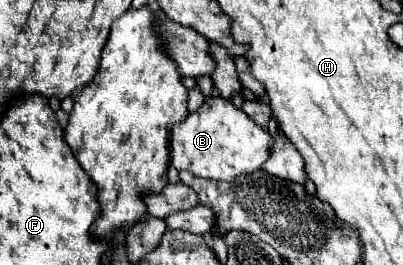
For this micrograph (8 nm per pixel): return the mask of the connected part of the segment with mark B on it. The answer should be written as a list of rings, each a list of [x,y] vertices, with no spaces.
[[[208,97],[208,99],[204,101],[204,105],[202,105],[196,113],[190,113],[182,123],[178,123],[178,125],[172,127],[172,131],[170,131],[170,165],[172,165],[174,169],[178,169],[178,171],[190,171],[190,173],[194,173],[196,177],[204,177],[204,179],[234,181],[234,177],[238,177],[238,175],[242,175],[242,173],[254,173],[254,171],[260,169],[260,165],[262,165],[262,163],[266,161],[266,157],[270,155],[270,143],[272,143],[272,137],[268,135],[268,131],[266,131],[264,127],[256,125],[242,109],[236,109],[236,107],[232,105],[232,101],[226,101],[226,99],[222,99],[222,97]]]

